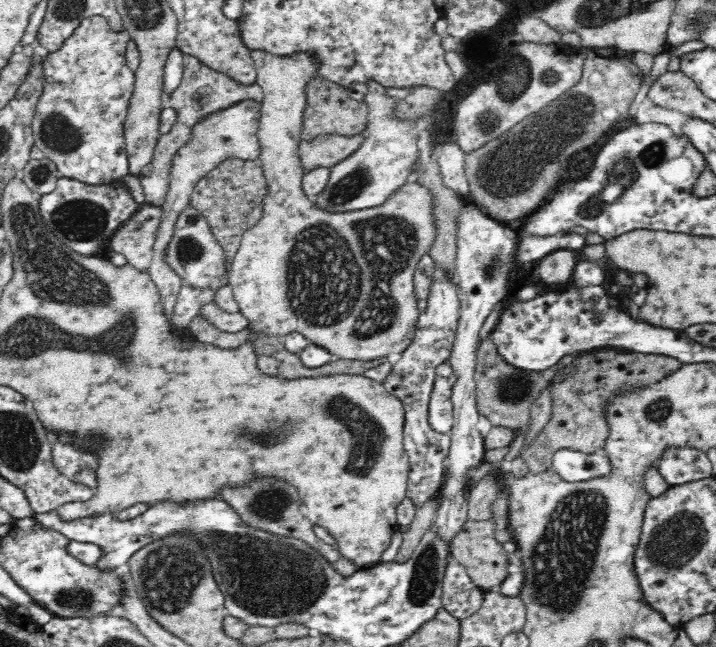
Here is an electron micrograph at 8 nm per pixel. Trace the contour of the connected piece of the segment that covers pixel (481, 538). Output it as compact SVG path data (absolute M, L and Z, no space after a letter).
M468 518L449 542L452 561L461 564L468 571L472 581L485 591L498 589L508 576L506 573L509 564L507 552L493 534L494 523L491 520L476 521Z

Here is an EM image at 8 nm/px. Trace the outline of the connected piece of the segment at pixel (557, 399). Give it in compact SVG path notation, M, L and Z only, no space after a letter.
M602 347L577 354L566 368L562 368L550 384L553 412L541 431L517 454L527 462L530 472L542 472L551 468L553 452L559 448L580 449L593 453L605 446L609 435L603 410L608 398L620 389L632 386L648 386L683 368L676 357L646 354L616 348Z

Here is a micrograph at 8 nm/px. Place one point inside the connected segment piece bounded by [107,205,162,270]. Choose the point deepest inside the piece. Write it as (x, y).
(135, 240)

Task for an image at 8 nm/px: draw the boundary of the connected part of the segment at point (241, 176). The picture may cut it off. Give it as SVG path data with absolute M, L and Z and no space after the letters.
M223 160L196 181L189 204L208 219L212 232L229 257L227 267L232 264L244 231L248 229L248 214L262 202L267 191L265 178L257 160Z

